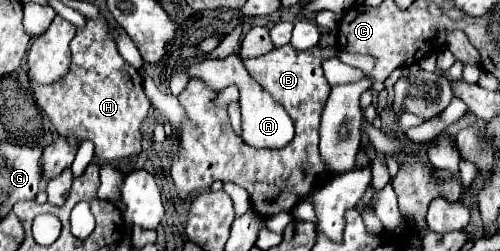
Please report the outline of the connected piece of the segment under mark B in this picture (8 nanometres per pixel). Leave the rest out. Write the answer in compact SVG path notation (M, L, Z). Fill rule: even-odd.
M286 44L260 58L242 60L248 74L258 84L262 84L262 88L266 88L294 120L296 134L292 142L280 150L260 150L246 146L232 130L226 108L216 106L214 100L218 92L208 88L202 80L192 78L186 90L178 96L178 102L186 112L186 122L178 130L180 148L174 154L170 168L178 198L188 200L196 192L208 190L216 180L224 184L234 182L248 192L252 210L256 210L260 218L268 218L278 212L290 212L304 198L304 194L298 190L312 190L316 184L328 180L328 176L336 176L336 172L328 172L328 166L318 152L320 116L330 96L330 84L322 72L322 60L334 56L336 50L336 46L296 50L292 44Z

